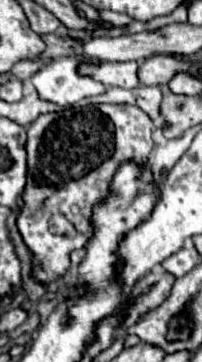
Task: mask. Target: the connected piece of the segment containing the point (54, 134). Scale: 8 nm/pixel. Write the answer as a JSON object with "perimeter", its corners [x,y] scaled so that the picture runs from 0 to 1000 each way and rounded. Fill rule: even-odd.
{"perimeter":[[[446,287],[446,293],[376,293],[327,298],[307,309],[208,315],[188,331],[168,331],[139,354],[139,481],[129,481],[129,519],[109,530],[109,575],[79,602],[79,624],[109,646],[109,663],[129,685],[158,696],[158,768],[218,790],[277,779],[307,768],[347,740],[347,696],[366,685],[406,685],[455,641],[455,586],[465,569],[485,569],[525,541],[545,541],[545,497],[564,492],[564,475],[584,459],[604,459],[624,442],[663,442],[683,464],[733,459],[733,431],[762,414],[752,365],[772,359],[743,320],[653,287]],[[257,591],[317,591],[347,613],[366,613],[376,635],[396,641],[376,657],[327,652],[257,652],[238,641],[238,608]]]}

